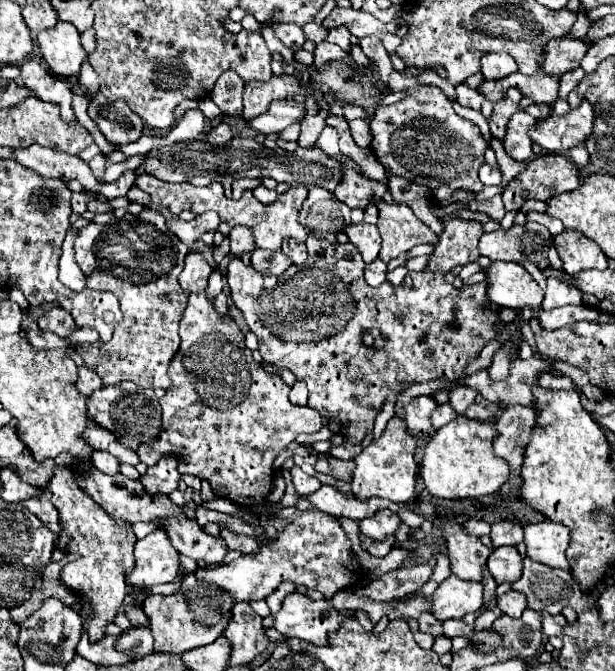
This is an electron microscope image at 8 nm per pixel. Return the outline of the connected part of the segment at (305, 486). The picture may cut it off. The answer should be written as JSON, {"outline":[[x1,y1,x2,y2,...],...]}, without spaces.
{"outline":[[299,466,291,468,291,476,293,476,293,484,301,496,309,496,321,488,321,482,315,476,305,474]]}

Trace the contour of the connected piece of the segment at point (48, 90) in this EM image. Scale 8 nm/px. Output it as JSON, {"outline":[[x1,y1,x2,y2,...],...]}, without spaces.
{"outline":[[27,60,21,66,19,78,23,80,25,88,37,94,37,98,41,98,43,102,57,104,61,110,61,118,65,122,77,122,77,116,71,106,71,100,73,100,71,86,65,80,53,76,39,60]]}

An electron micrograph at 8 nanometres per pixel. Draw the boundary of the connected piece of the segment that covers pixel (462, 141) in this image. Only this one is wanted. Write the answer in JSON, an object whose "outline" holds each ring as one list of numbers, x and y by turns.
{"outline":[[419,86,405,92,407,96,401,102,379,106,369,122,373,132,371,148,377,160,393,174,431,188,433,198,437,198,441,206,457,202,453,198,455,190,465,188,471,192,481,192,483,184,479,176,469,176,463,180,463,170,479,170,485,164,483,154,489,144,479,128,461,116,435,116,435,104,445,104,445,112,453,110,447,96,437,86]]}

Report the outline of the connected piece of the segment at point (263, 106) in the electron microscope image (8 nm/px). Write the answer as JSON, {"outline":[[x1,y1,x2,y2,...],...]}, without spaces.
{"outline":[[293,74,273,76,267,82,247,82,243,90,243,118,253,120,269,110,273,100,287,100,299,90,299,80]]}

